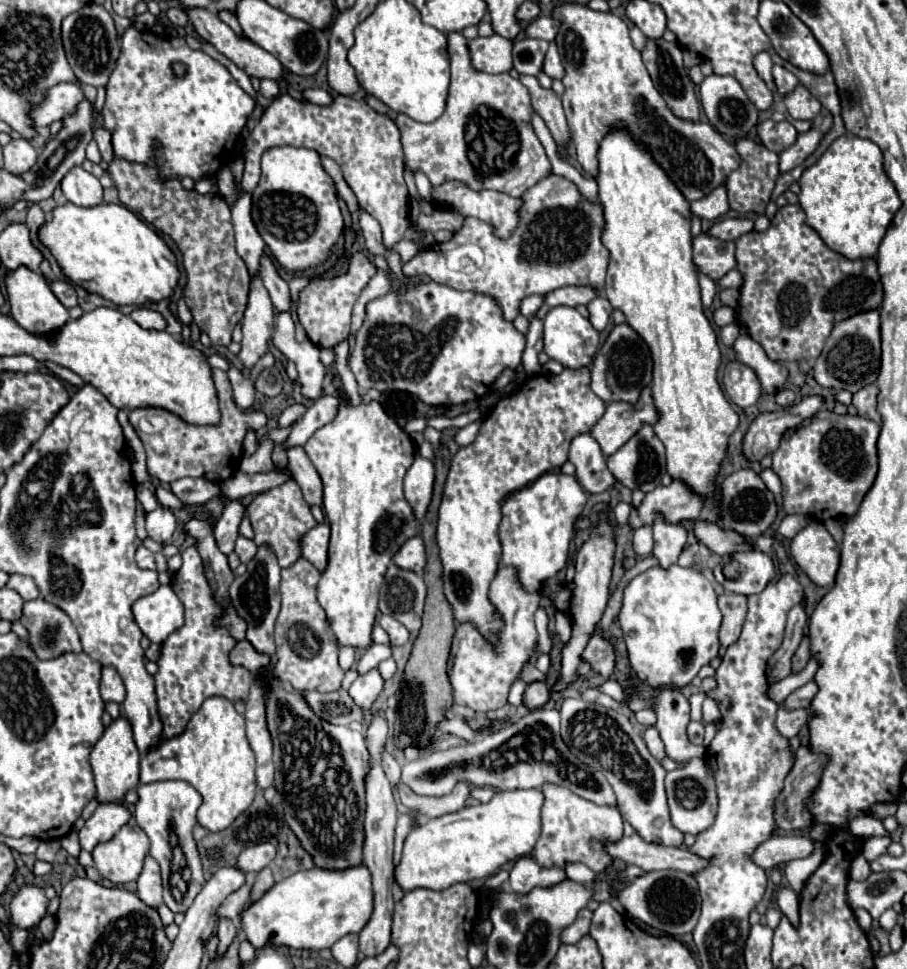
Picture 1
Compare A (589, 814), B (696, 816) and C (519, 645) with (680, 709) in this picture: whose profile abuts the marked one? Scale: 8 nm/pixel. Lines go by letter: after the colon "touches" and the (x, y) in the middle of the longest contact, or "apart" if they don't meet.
A: apart
B: touches (694, 757)
C: apart

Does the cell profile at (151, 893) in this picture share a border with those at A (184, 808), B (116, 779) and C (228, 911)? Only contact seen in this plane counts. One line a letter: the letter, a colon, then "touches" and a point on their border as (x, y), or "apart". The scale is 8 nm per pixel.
A: touches (160, 875)
B: apart
C: apart

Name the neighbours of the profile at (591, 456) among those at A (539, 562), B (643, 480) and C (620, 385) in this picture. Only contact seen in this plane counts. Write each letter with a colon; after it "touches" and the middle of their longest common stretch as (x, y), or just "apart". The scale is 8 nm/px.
A: touches (579, 484)
B: touches (609, 469)
C: apart

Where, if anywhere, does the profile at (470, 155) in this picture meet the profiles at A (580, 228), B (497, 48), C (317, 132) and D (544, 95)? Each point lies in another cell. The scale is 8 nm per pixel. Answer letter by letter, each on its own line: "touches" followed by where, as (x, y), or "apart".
A: touches (534, 184)
B: touches (480, 70)
C: touches (401, 142)
D: touches (528, 93)

